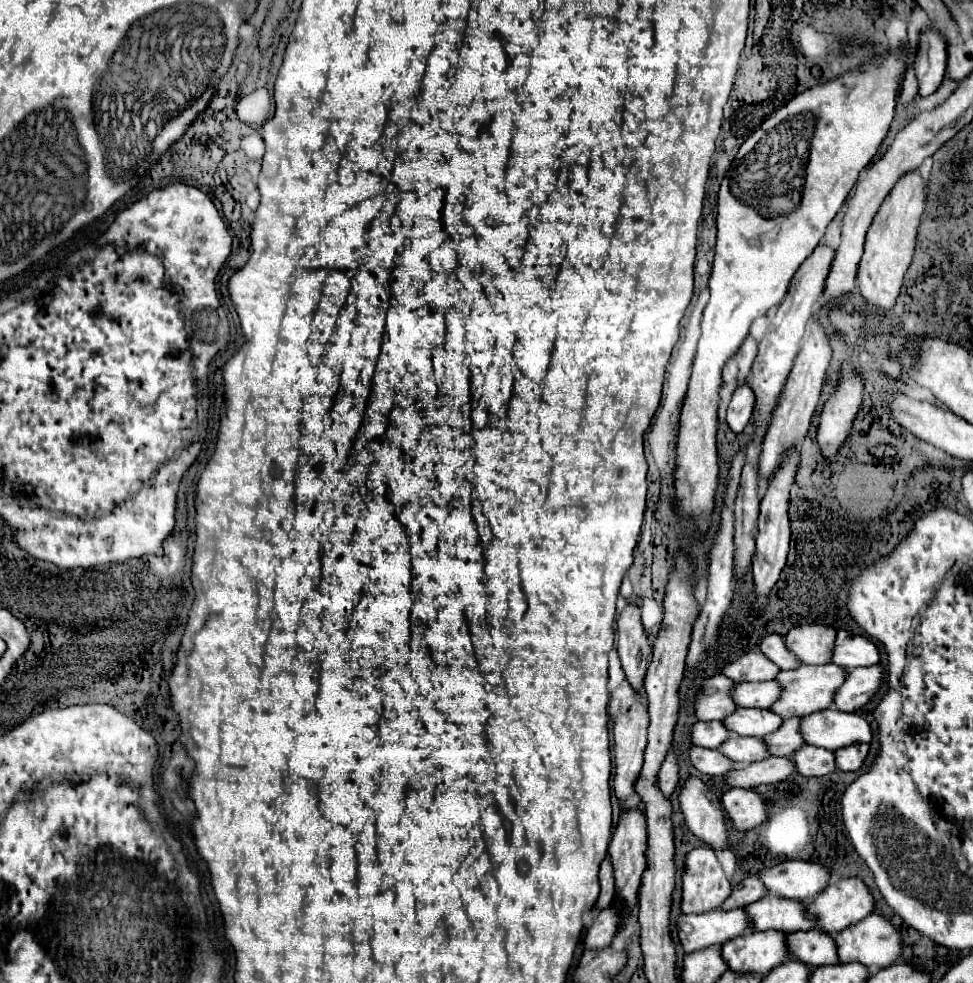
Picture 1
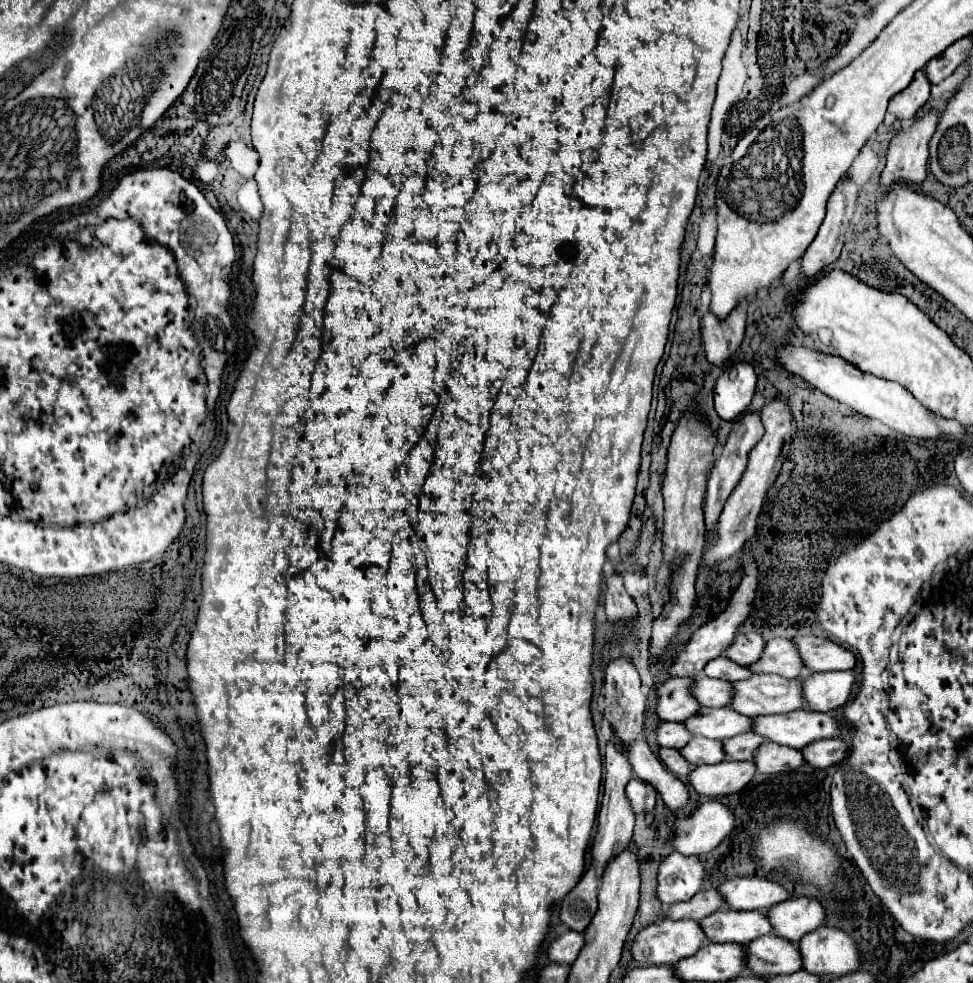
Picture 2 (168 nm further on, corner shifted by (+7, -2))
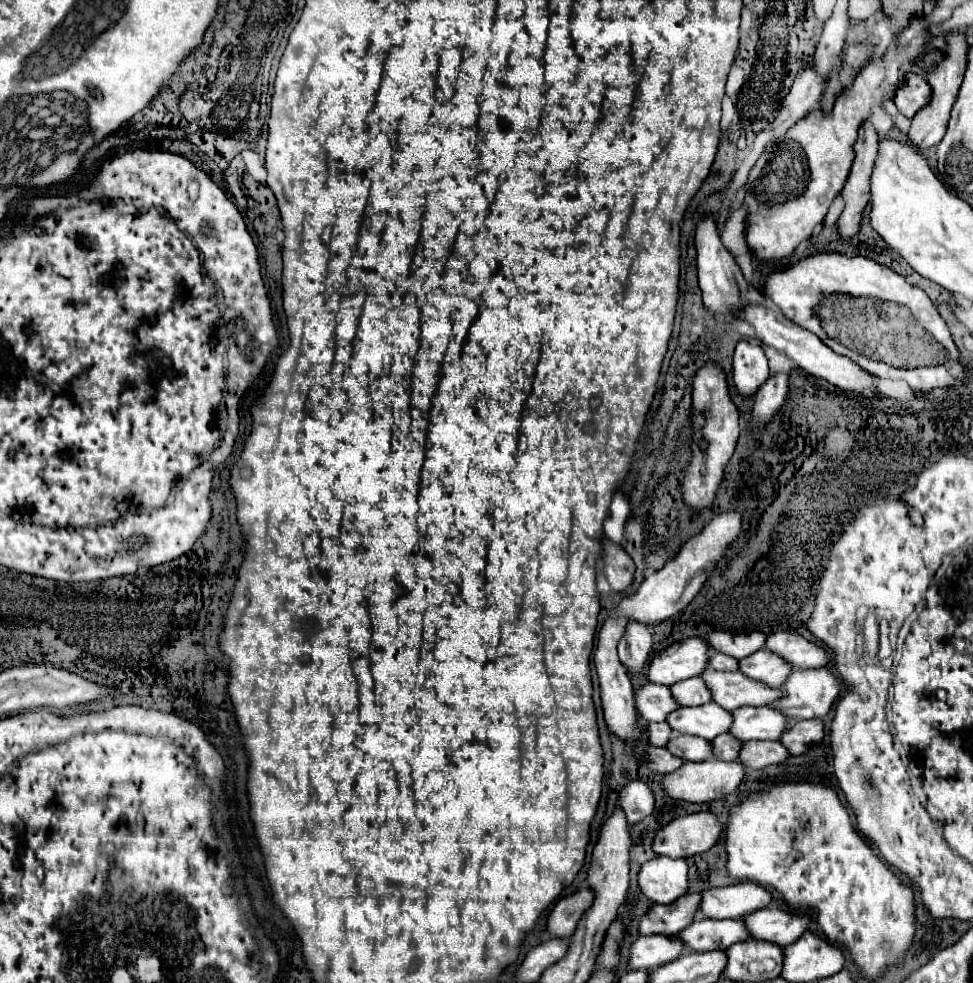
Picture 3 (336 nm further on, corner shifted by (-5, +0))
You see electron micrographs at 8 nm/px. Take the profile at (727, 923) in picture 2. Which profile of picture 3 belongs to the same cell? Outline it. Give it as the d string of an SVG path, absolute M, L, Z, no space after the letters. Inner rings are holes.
M695 919L675 937L693 953L705 953L725 951L733 943L749 939L749 933L741 919Z

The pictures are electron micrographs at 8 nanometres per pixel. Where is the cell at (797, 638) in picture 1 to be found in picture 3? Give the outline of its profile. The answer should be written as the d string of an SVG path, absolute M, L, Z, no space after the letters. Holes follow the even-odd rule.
M757 651L739 661L739 671L749 679L759 679L769 687L781 687L791 673L791 667L771 651Z

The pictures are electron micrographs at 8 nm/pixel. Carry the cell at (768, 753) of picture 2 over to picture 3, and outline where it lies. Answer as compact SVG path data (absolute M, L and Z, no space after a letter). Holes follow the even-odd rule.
M749 741L741 743L739 761L747 769L765 769L767 765L785 761L787 755L789 755L787 749L779 741L757 741L757 743Z

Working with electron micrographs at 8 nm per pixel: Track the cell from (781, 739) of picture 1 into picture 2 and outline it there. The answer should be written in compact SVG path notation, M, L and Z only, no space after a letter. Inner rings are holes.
M741 733L737 737L725 739L723 749L727 753L727 759L753 759L753 753L765 743L765 737L759 733Z

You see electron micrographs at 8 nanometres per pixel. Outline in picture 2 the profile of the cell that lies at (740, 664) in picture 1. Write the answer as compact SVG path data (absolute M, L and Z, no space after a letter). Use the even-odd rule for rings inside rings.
M721 655L721 657L717 657L717 659L713 659L713 661L709 661L707 665L705 665L705 675L709 677L709 675L733 675L733 677L751 677L753 675L753 671L751 669L747 669L747 667L743 667L743 665L737 665L735 661L729 661L729 657L725 657L725 655Z

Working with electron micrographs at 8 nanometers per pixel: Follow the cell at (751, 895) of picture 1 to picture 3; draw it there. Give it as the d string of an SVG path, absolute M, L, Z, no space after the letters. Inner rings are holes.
M687 893L669 905L653 905L639 921L639 935L677 935L695 919L699 901L699 893Z

